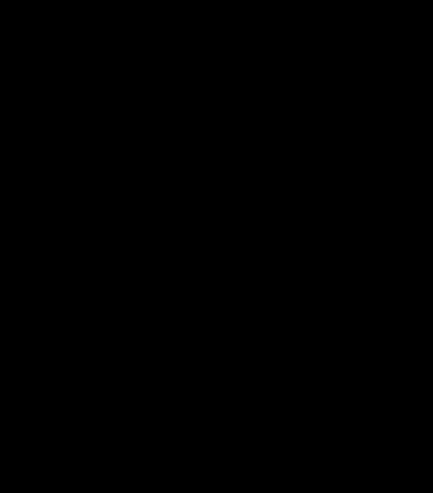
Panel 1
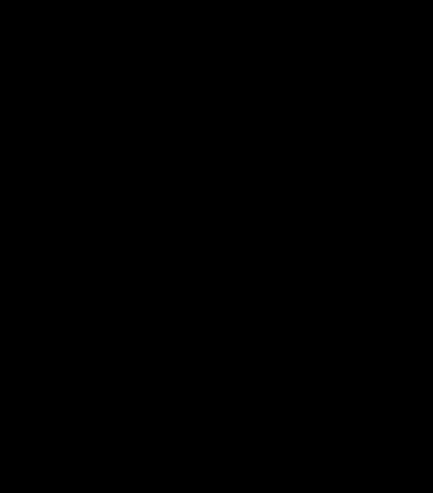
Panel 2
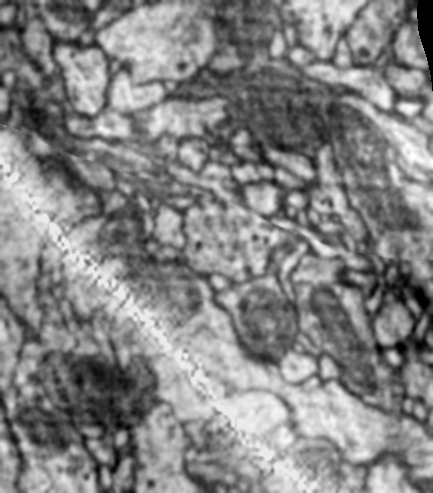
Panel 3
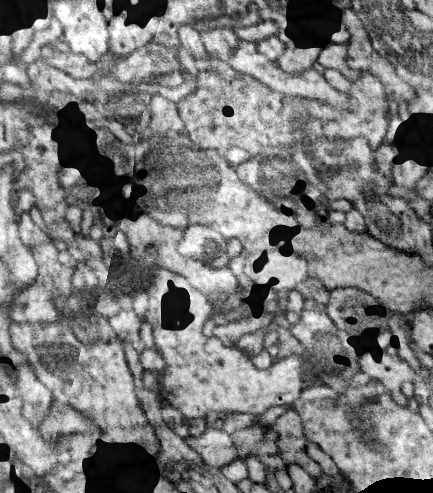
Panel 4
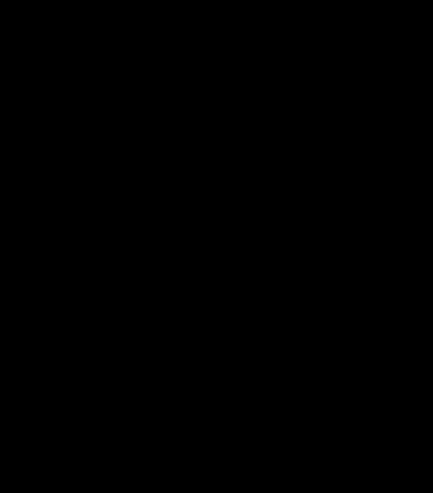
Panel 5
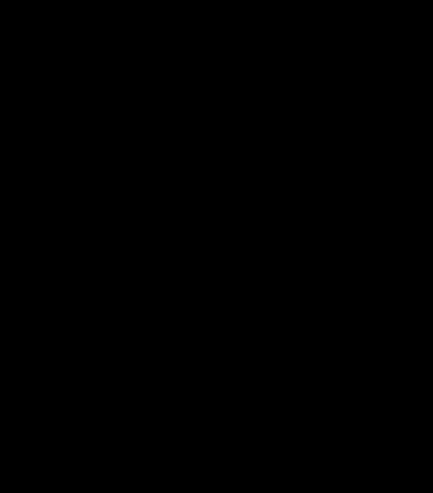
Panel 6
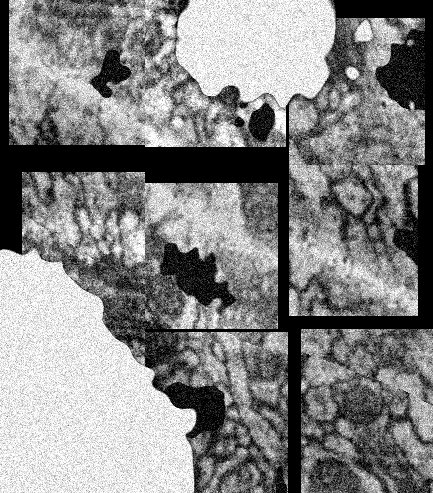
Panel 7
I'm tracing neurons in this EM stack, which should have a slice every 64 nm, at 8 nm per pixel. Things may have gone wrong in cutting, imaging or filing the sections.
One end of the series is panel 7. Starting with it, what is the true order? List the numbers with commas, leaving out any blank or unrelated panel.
7, 3, 4

